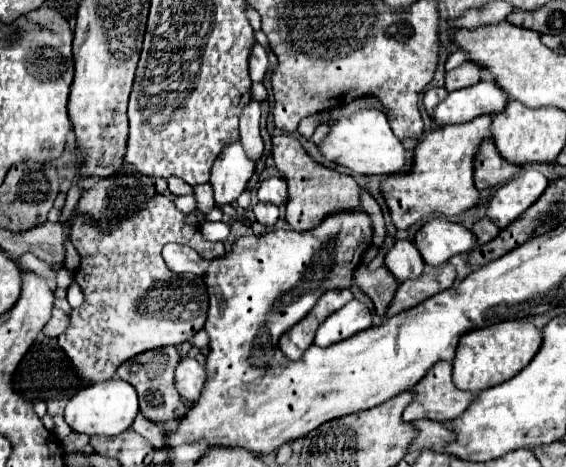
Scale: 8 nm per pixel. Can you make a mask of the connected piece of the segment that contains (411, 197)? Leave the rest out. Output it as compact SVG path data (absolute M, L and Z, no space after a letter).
M478 116L466 124L448 124L424 134L414 148L414 164L408 178L386 176L380 194L390 210L396 230L408 230L426 214L458 216L478 202L480 192L474 186L474 154L482 140L490 138L492 116Z

